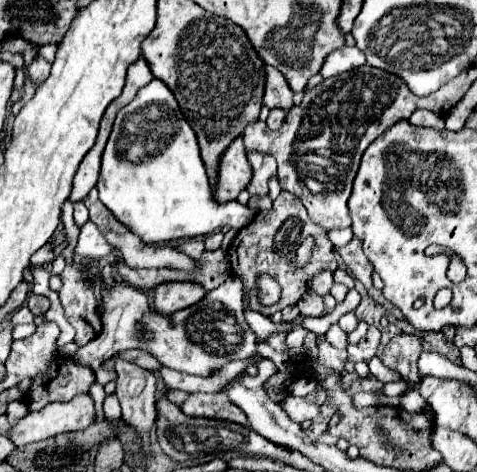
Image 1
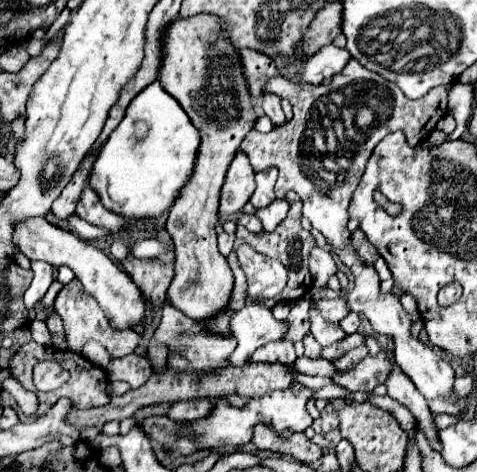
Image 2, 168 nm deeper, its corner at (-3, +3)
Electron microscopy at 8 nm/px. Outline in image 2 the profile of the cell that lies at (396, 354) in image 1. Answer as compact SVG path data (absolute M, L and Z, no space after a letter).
M392 361L392 373L388 375L388 381L386 381L386 387L388 387L388 395L394 397L396 401L400 401L402 405L406 405L410 409L410 413L416 417L416 423L418 427L426 433L430 445L440 451L440 445L438 445L438 429L436 425L432 423L432 415L430 415L430 409L428 409L428 403L426 399L420 395L420 391L416 389L416 385L412 385L410 377L404 375L404 371L400 367L396 367L396 361Z

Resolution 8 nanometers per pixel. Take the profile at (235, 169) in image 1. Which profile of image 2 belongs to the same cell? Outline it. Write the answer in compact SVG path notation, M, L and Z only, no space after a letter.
M238 151L234 161L230 163L230 169L226 173L226 181L222 187L220 197L220 215L228 217L238 213L254 193L254 169L248 161L248 155L244 151Z

